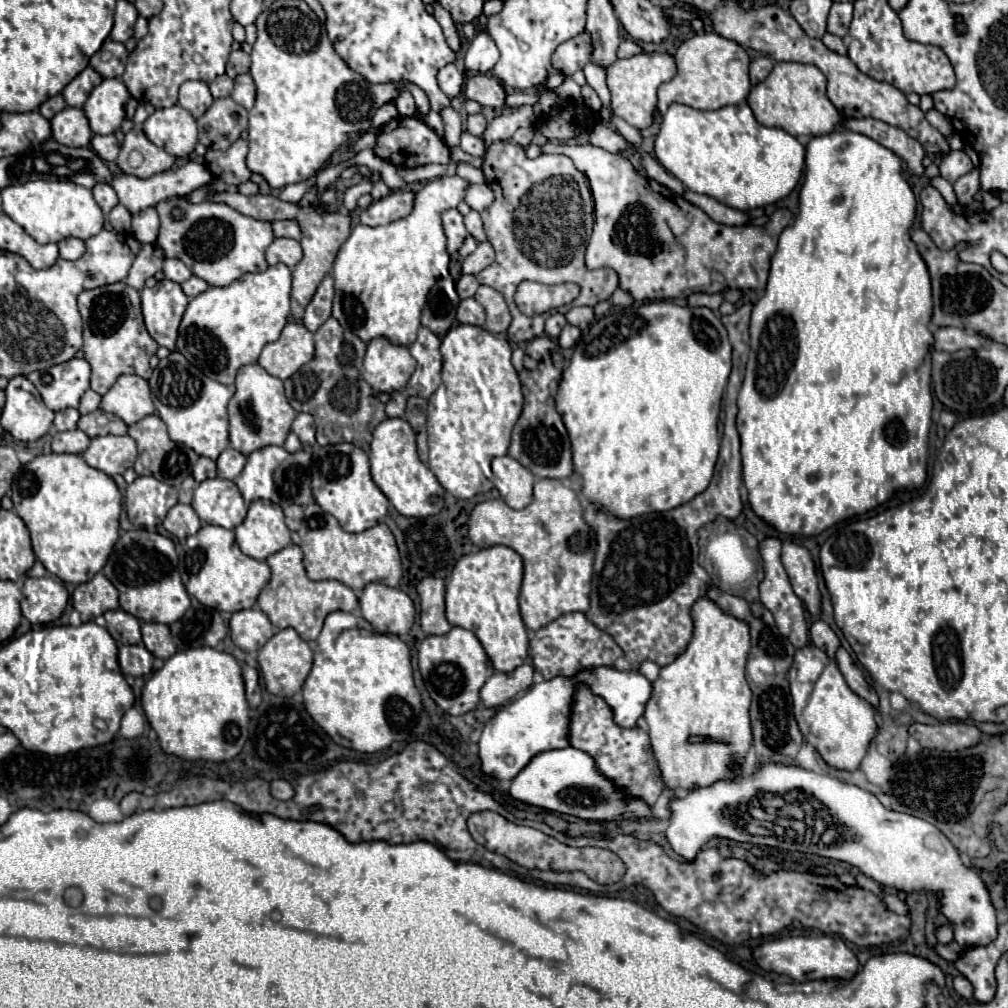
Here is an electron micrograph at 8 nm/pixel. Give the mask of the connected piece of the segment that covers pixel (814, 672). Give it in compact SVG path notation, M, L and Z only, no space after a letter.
M814 644L796 650L790 666L790 692L796 722L804 740L812 744L826 764L840 770L856 770L866 754L866 746L876 734L874 708L846 684L836 662Z

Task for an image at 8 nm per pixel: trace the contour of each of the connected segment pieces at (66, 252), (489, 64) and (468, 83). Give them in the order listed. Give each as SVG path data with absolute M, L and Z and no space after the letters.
M66 238L58 244L58 248L60 248L60 258L66 258L66 260L78 260L86 250L84 240L80 238Z
M478 32L466 52L466 68L472 72L490 72L498 62L500 52L488 32Z
M477 73L468 77L464 84L464 96L476 100L482 106L504 108L506 92L501 83L489 74Z

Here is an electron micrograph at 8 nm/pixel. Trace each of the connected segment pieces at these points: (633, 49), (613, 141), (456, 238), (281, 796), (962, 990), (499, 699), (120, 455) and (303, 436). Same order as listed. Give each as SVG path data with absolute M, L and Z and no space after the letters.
M622 40L620 42L620 48L618 48L618 58L630 58L630 56L634 56L634 54L640 54L640 52L644 52L636 42L628 42L628 40Z
M606 122L592 126L592 130L588 132L588 144L598 146L598 148L608 150L608 152L628 150L628 146L630 146L630 144L628 144L616 130L612 130Z
M456 208L442 212L442 226L444 226L444 232L446 232L447 251L454 254L460 248L460 244L464 242L464 238L468 236L462 214Z
M272 780L270 792L272 792L272 796L278 798L278 800L290 800L290 798L294 796L294 788L292 788L290 782L286 782L286 780Z
M964 976L954 978L954 990L964 998L972 998L972 984Z
M530 662L514 668L512 672L496 672L482 688L482 704L484 706L500 706L510 702L518 692L532 686L534 666Z
M96 436L88 450L82 454L88 466L106 472L108 476L124 474L126 468L134 466L138 456L136 442L130 436Z
M298 414L296 420L292 422L292 432L300 438L302 444L314 446L314 418L310 414Z

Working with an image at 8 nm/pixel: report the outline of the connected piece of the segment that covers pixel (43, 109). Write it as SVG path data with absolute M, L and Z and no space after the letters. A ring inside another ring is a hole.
M56 94L56 96L52 96L52 98L48 98L42 106L40 106L40 114L44 116L44 118L52 118L54 114L58 114L60 110L64 110L66 108L66 102L64 102L64 98L62 98L62 94Z

